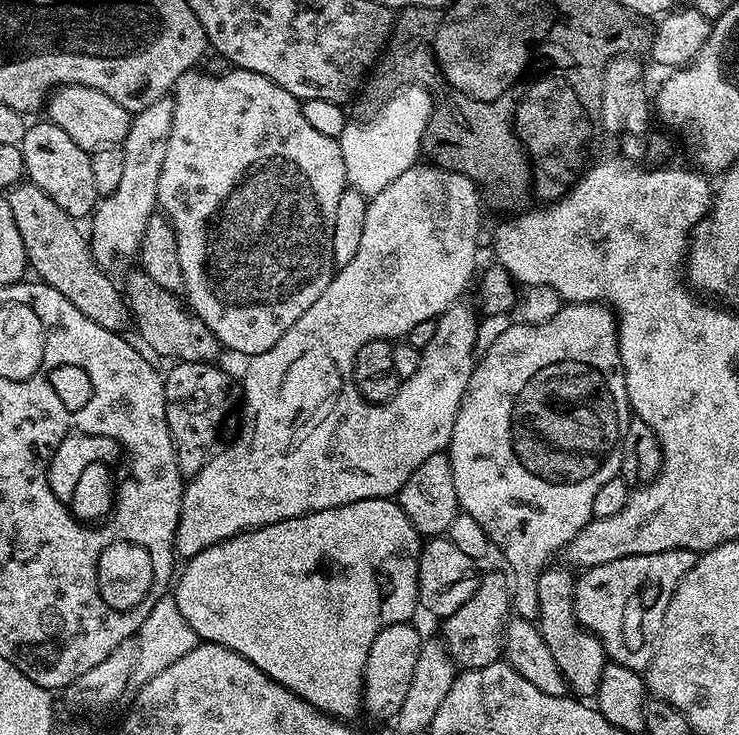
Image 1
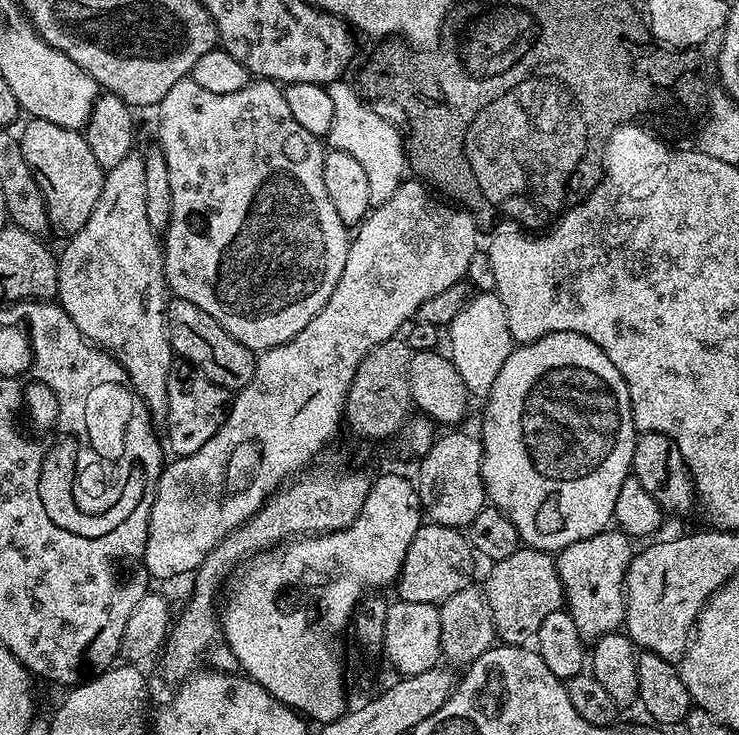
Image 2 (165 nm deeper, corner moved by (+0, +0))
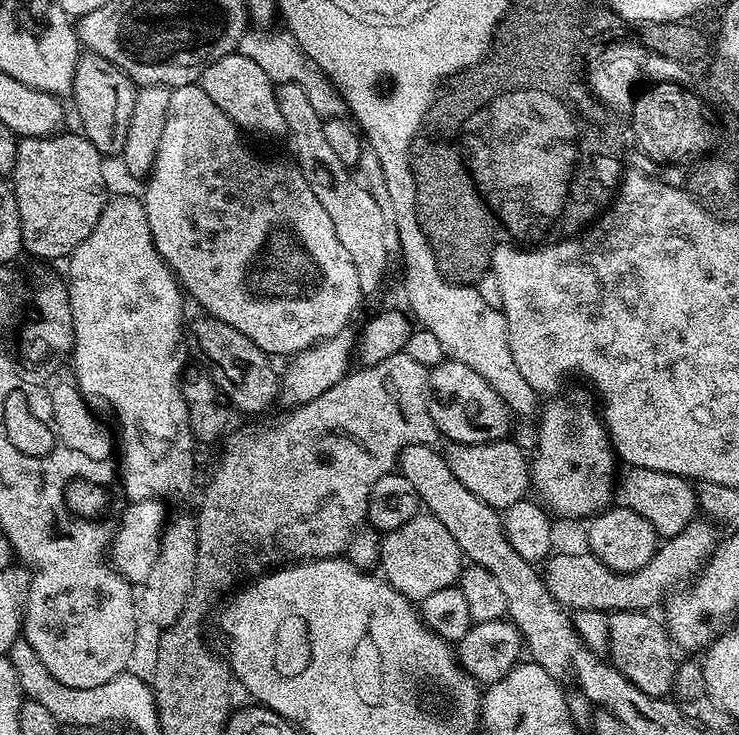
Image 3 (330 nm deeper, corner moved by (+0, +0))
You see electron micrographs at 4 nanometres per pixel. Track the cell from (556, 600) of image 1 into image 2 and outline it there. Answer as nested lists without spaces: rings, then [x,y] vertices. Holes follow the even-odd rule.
[[[605,530],[590,538],[582,538],[582,542],[570,542],[570,546],[555,553],[566,611],[585,641],[595,642],[599,636],[621,631],[626,607],[624,575],[634,555],[632,544],[625,532]]]

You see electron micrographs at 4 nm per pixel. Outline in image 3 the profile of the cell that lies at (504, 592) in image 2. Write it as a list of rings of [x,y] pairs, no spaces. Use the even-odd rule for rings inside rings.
[[[697,518],[691,520],[677,536],[667,537],[657,547],[656,553],[650,558],[650,562],[646,562],[646,566],[642,566],[633,572],[615,572],[610,570],[610,566],[606,566],[601,560],[586,552],[579,555],[567,555],[555,553],[549,555],[546,563],[542,568],[544,584],[548,587],[550,594],[560,605],[572,612],[581,612],[582,610],[598,610],[599,612],[632,611],[647,613],[652,607],[663,605],[673,591],[681,586],[687,585],[700,575],[700,571],[711,559],[713,552],[718,545],[718,537],[716,538],[717,525],[707,518]]]

